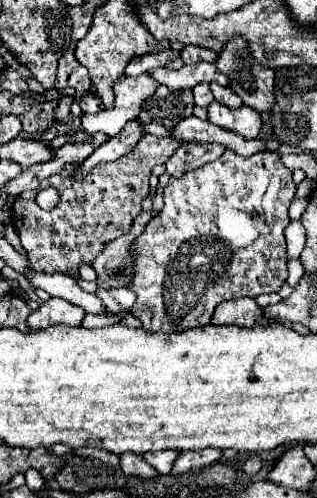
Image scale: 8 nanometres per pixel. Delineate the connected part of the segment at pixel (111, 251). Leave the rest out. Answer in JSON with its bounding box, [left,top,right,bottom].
[93,210,155,290]

